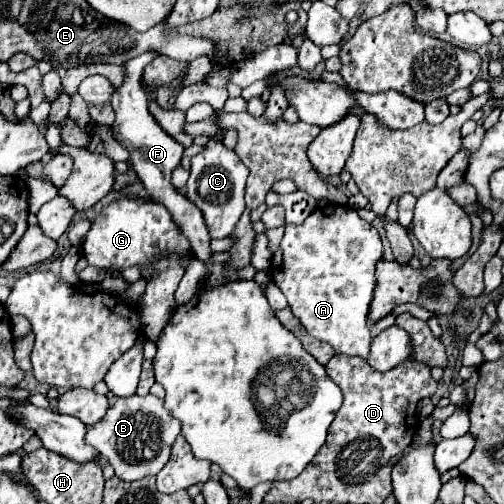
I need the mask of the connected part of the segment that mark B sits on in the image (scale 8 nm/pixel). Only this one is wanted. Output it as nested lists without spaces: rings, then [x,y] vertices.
[[[133,394],[125,400],[119,398],[97,424],[89,426],[85,442],[93,446],[115,468],[115,476],[119,476],[125,482],[133,482],[161,472],[161,468],[169,460],[171,444],[175,442],[179,430],[179,420],[175,420],[163,408],[163,400],[159,400],[153,394]]]

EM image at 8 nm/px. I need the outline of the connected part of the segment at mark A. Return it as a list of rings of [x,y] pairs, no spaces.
[[[327,204],[309,214],[303,224],[285,226],[285,236],[281,240],[281,246],[271,258],[269,272],[273,282],[287,296],[289,308],[313,338],[329,342],[337,354],[367,358],[373,342],[369,304],[373,300],[373,286],[377,286],[375,266],[381,258],[383,258],[383,244],[377,228],[361,220],[351,206]]]

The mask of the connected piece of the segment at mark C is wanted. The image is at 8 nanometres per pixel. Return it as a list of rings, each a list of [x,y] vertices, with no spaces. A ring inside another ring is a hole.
[[[209,142],[205,152],[193,156],[191,160],[191,176],[185,186],[187,198],[203,212],[211,238],[227,238],[233,232],[233,226],[241,218],[245,210],[245,182],[249,168],[241,164],[237,154],[225,148],[221,142]]]

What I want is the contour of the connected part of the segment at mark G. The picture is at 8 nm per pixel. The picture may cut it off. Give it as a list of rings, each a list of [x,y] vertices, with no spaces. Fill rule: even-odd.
[[[119,198],[105,206],[97,220],[93,222],[91,230],[85,236],[83,242],[83,254],[91,266],[103,268],[103,270],[125,270],[133,264],[141,266],[141,276],[149,280],[149,272],[143,270],[145,262],[151,262],[153,256],[165,254],[165,252],[185,252],[189,250],[187,238],[179,232],[179,228],[173,224],[169,212],[165,212],[165,206],[143,200],[143,198]],[[171,238],[171,248],[169,240]]]

